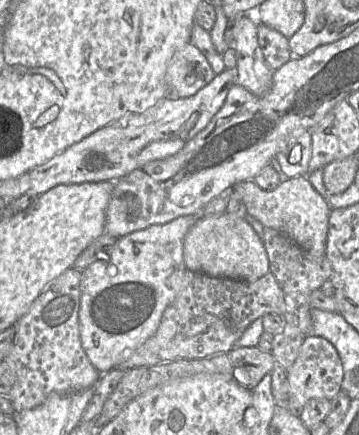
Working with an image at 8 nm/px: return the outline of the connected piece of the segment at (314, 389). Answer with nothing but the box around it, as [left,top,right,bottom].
[287,335,343,413]

